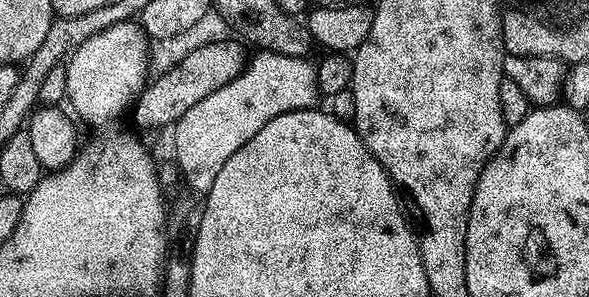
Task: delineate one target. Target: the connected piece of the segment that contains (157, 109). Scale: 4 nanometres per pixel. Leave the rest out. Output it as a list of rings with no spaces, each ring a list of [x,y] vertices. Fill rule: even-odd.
[[[230,39],[199,44],[192,52],[185,53],[168,72],[161,73],[156,80],[154,77],[139,93],[139,99],[133,105],[136,122],[147,128],[174,125],[175,121],[181,118],[181,114],[189,110],[189,106],[197,106],[197,102],[201,102],[201,98],[209,98],[213,90],[229,86],[229,82],[240,76],[249,63],[246,52],[248,49],[238,39]]]

